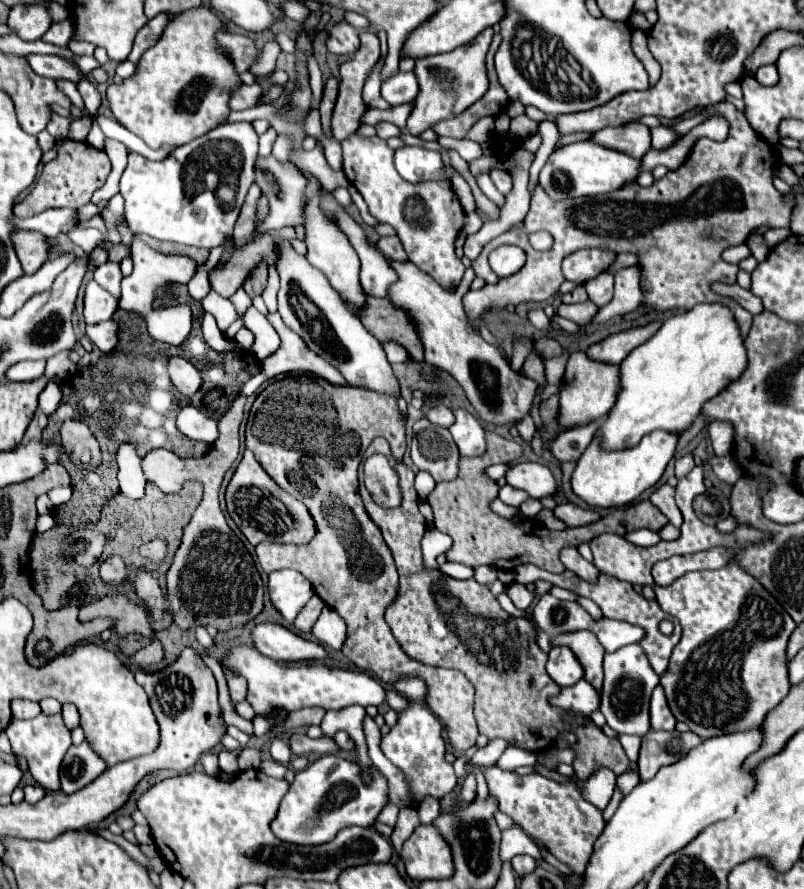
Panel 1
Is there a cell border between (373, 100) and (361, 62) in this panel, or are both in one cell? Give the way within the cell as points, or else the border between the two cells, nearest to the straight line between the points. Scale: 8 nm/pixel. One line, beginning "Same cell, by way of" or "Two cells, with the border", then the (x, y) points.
Two cells, with the border (368, 109), (362, 97), (362, 91), (365, 82), (369, 77)

